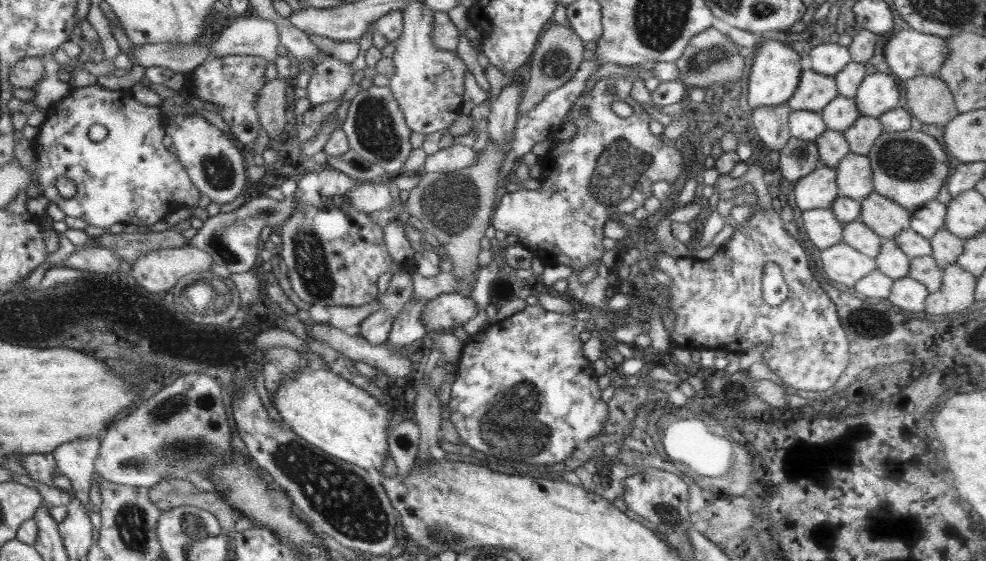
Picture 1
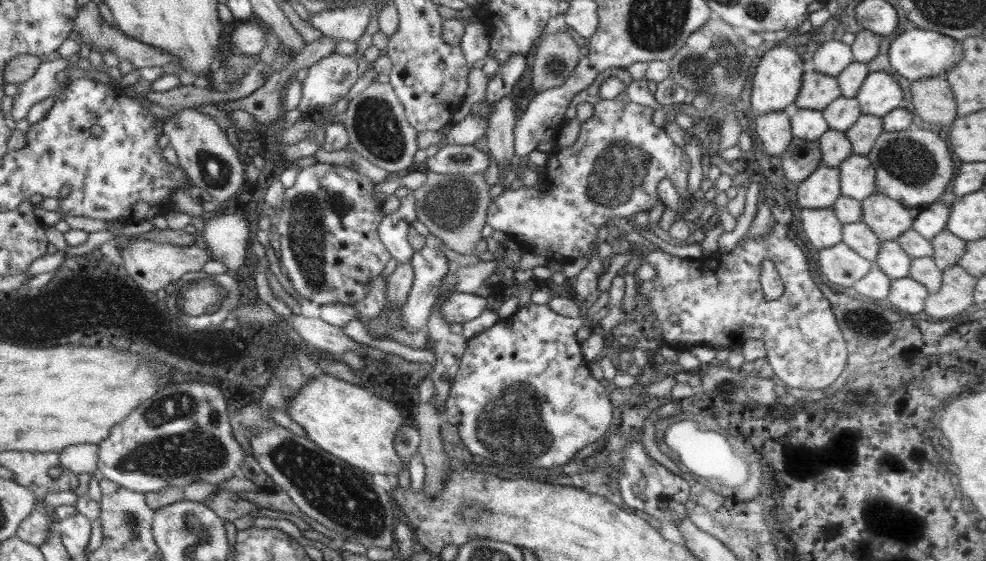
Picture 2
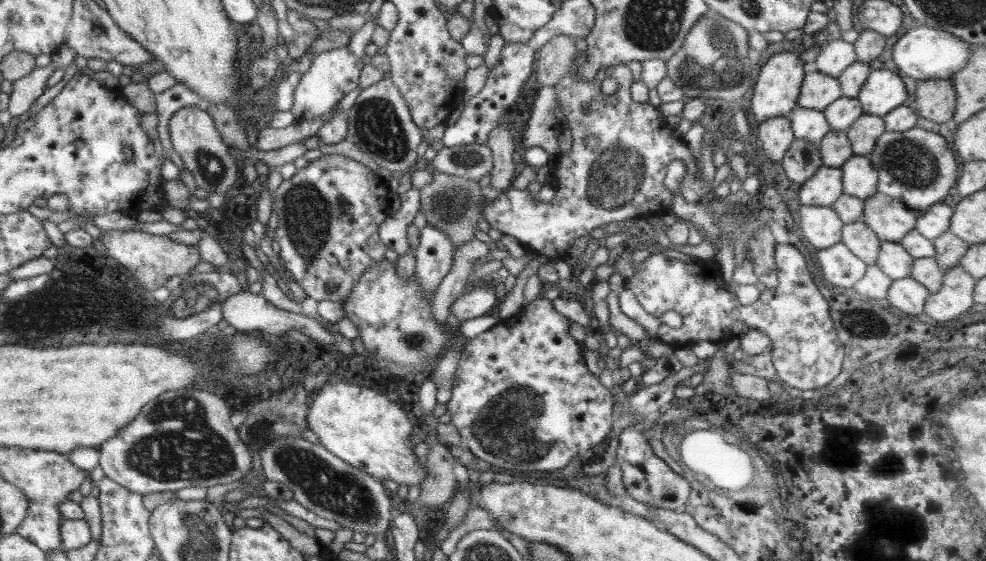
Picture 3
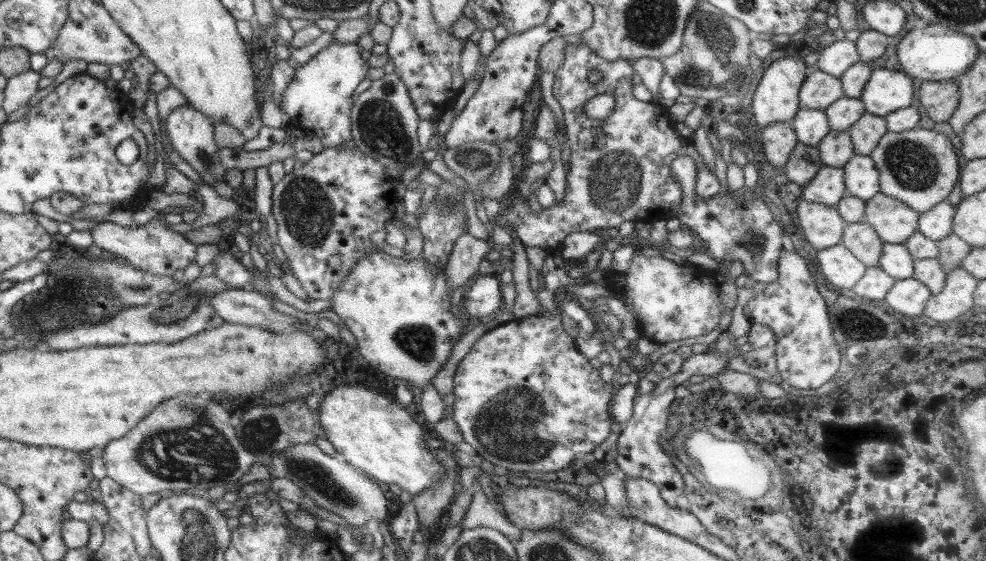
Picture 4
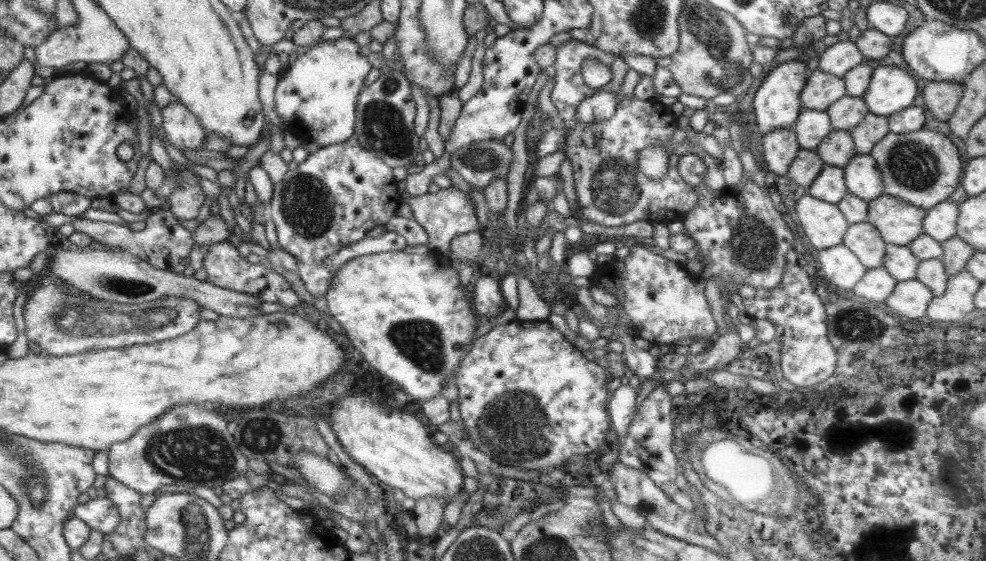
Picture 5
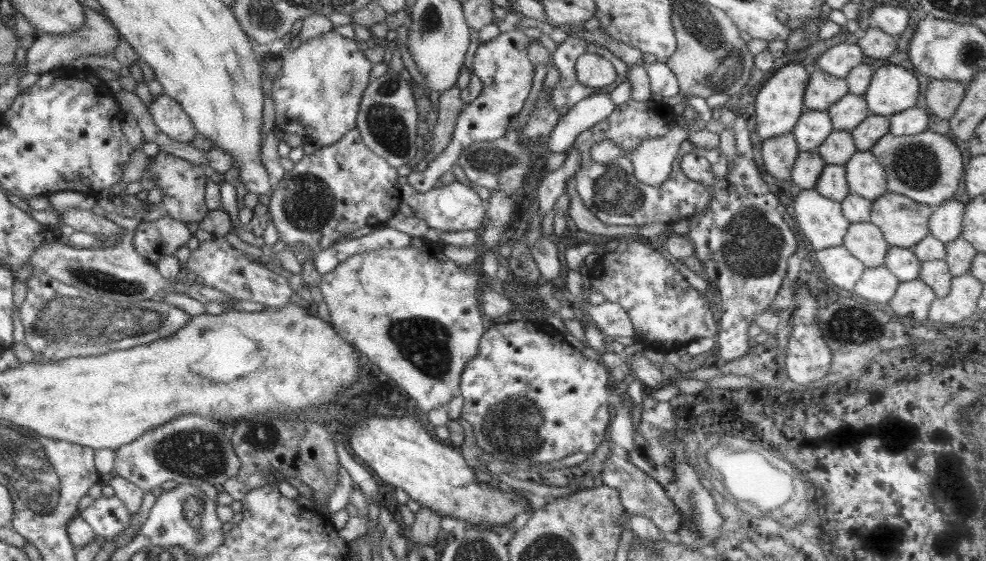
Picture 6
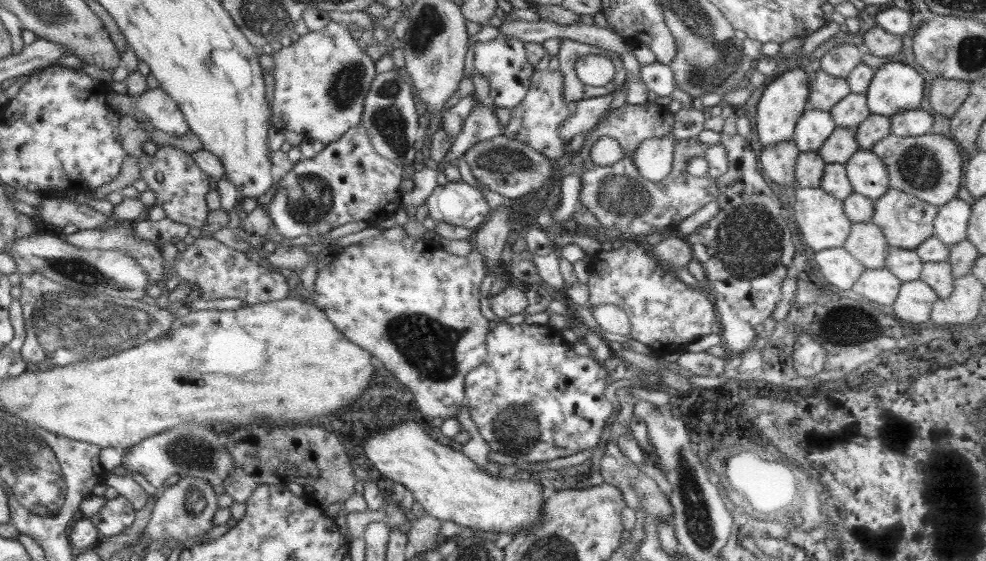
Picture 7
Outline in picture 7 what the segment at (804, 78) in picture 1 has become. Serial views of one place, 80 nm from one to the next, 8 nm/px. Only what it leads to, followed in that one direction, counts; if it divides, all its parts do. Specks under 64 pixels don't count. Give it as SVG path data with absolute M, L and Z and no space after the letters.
M822 69L815 72L809 83L808 105L812 109L829 110L851 92L848 81L830 76Z

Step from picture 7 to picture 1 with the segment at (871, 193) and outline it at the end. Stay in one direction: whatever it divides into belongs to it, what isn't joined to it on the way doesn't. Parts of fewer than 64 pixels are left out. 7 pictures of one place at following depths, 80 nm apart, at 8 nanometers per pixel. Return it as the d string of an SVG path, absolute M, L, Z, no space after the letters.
M848 153L837 165L836 183L840 195L856 200L864 200L874 191L872 168L867 155Z

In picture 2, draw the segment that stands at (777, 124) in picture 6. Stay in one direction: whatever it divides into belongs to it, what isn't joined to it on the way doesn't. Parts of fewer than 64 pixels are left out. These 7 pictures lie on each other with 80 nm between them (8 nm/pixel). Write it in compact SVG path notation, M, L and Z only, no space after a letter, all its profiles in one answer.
M772 45L771 49L758 57L758 66L755 68L750 94L752 110L756 116L767 112L791 111L793 109L793 102L798 96L804 70L802 69L803 60L795 52L793 45L788 48L784 48L784 46L774 48Z

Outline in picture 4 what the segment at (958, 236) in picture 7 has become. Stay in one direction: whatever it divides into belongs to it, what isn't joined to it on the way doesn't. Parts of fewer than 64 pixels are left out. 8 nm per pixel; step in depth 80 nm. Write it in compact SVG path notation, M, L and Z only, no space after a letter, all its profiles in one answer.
M944 200L928 211L919 214L919 226L917 232L924 234L932 241L944 240L953 233L954 206Z

